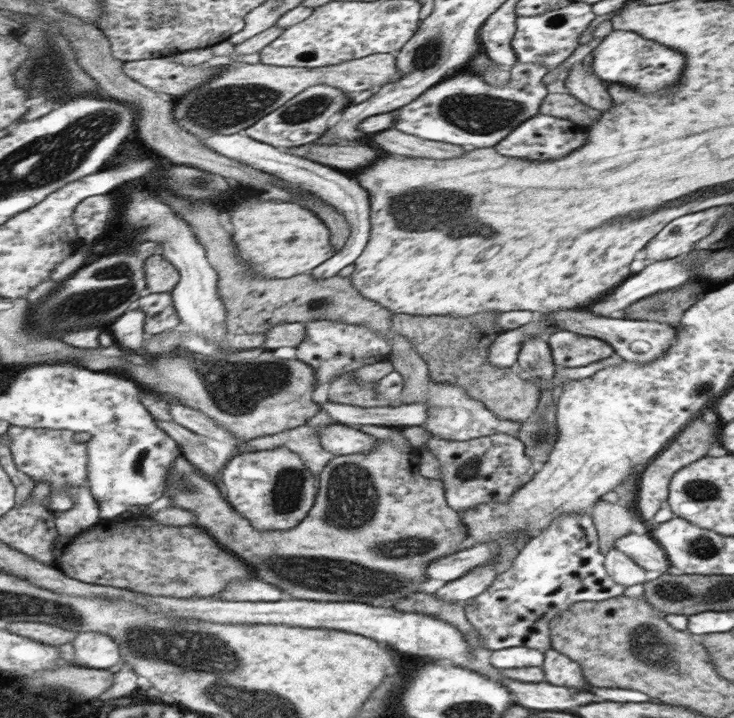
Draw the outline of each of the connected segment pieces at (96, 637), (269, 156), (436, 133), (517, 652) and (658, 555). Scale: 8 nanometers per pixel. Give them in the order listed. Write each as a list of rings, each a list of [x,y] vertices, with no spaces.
[[[82,632],[74,642],[76,651],[76,665],[80,667],[108,669],[116,666],[122,658],[122,650],[120,646],[113,640],[110,634],[102,634],[102,632]]]
[[[242,131],[228,135],[216,134],[200,140],[202,144],[206,144],[206,146],[214,150],[214,152],[231,158],[231,160],[239,164],[269,173],[283,181],[292,182],[292,184],[296,184],[296,186],[300,186],[300,188],[304,188],[304,190],[310,190],[312,194],[316,194],[318,198],[326,200],[326,202],[332,204],[340,214],[346,216],[346,222],[350,224],[351,228],[351,234],[346,245],[340,250],[337,250],[338,254],[332,255],[330,260],[326,259],[326,262],[324,262],[322,266],[318,266],[318,270],[312,270],[314,278],[326,279],[336,276],[342,268],[346,268],[346,266],[357,262],[370,237],[370,222],[368,222],[370,202],[368,202],[368,192],[366,192],[364,188],[360,188],[358,182],[350,180],[348,176],[344,176],[344,174],[340,174],[340,172],[336,172],[336,170],[332,170],[332,168],[328,168],[328,166],[310,162],[310,160],[306,160],[304,157],[298,158],[298,156],[291,155],[285,149],[266,144],[265,142],[258,142],[257,140],[245,136]]]
[[[518,63],[511,67],[511,78],[502,86],[488,84],[479,74],[465,70],[444,82],[438,82],[416,101],[394,112],[390,128],[418,138],[446,142],[462,148],[486,148],[504,141],[522,122],[539,113],[541,101],[548,95],[543,76],[548,67],[542,63]]]
[[[512,647],[492,652],[490,664],[494,668],[521,669],[522,667],[539,666],[545,662],[545,654],[529,647]]]
[[[632,533],[614,541],[613,546],[629,555],[646,571],[656,570],[660,575],[672,574],[670,562],[664,549],[652,538],[639,533]]]

